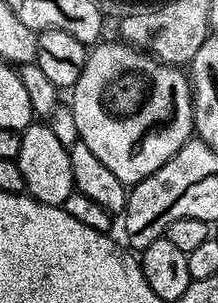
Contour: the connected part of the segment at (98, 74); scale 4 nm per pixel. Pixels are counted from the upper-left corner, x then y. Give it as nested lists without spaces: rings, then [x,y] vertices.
[[[122,39],[114,40],[104,40],[88,52],[85,67],[70,90],[69,106],[76,119],[79,140],[130,187],[153,175],[186,141],[192,140],[195,121],[191,118],[191,83],[182,68],[167,65]]]

